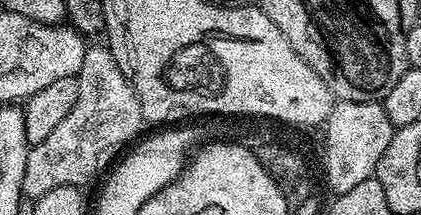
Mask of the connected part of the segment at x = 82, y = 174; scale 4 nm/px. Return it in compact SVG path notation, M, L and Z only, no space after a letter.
M101 47L86 49L84 62L76 77L76 106L72 106L64 122L60 122L60 126L56 126L44 142L33 145L27 151L23 197L37 198L48 194L48 190L56 190L56 186L86 186L89 180L96 179L98 175L101 177L127 145L139 139L138 131L144 128L144 121L138 95L134 93L126 73L120 70L109 47Z

